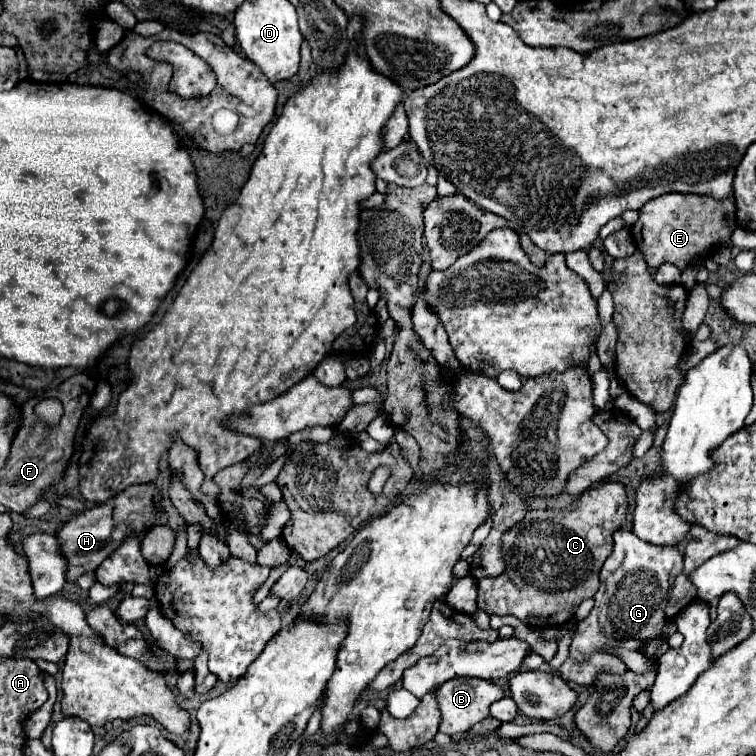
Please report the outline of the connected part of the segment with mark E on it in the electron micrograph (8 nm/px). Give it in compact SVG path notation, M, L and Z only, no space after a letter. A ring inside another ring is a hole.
M668 193L642 205L638 213L640 217L630 227L630 231L632 231L634 243L644 253L646 263L650 267L672 263L680 271L684 271L694 259L702 257L708 249L714 249L718 245L720 247L728 245L730 235L736 229L732 225L736 217L734 215L736 205L732 203L732 197L726 197L726 201L714 201L714 197L706 197L706 195Z

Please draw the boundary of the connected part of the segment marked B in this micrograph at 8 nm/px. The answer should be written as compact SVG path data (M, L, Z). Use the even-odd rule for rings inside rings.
M458 677L458 679L446 681L442 687L438 687L438 703L440 703L440 711L442 711L440 731L450 737L470 731L472 725L476 725L478 721L482 721L490 715L488 713L490 705L502 697L504 697L504 691L494 681L472 679L472 677Z

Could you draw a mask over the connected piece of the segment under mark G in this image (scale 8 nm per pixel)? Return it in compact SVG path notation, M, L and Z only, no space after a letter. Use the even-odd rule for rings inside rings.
M618 529L614 533L614 551L600 571L600 589L594 597L594 609L578 623L578 631L570 645L570 657L584 661L592 651L598 651L606 645L638 651L642 647L642 639L634 635L662 635L668 591L672 579L680 571L682 555L676 545L650 545L640 541L632 531Z

